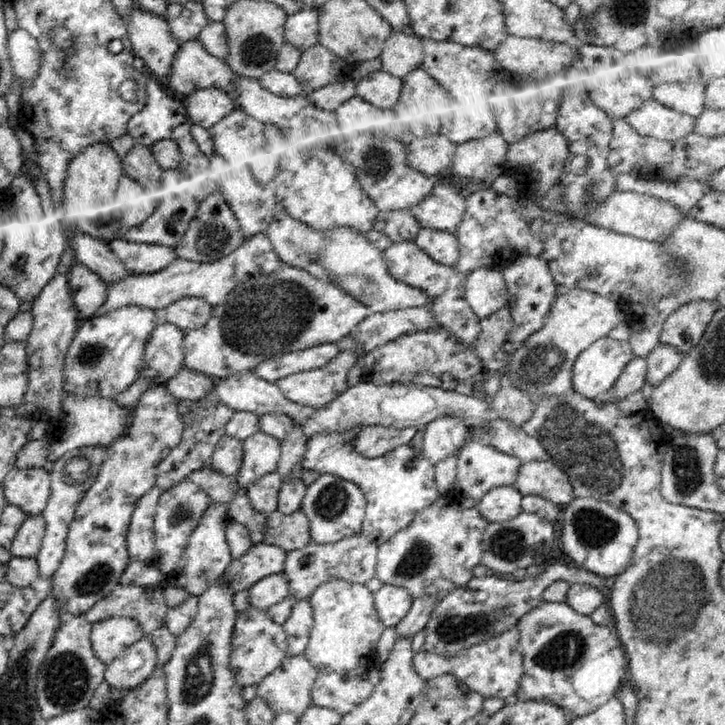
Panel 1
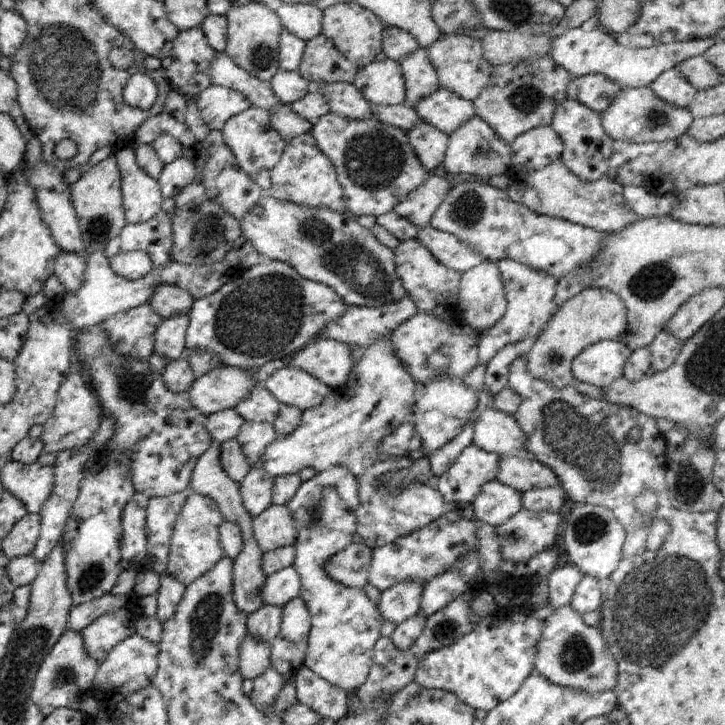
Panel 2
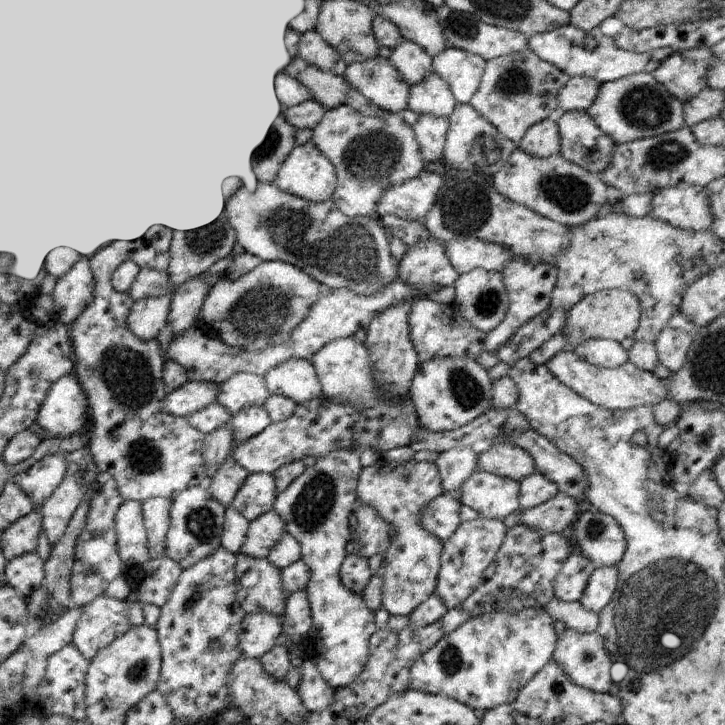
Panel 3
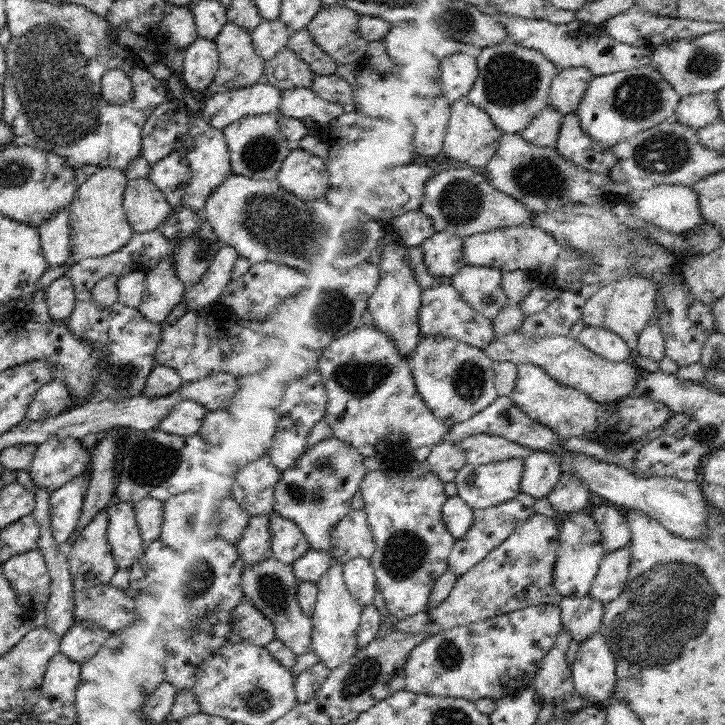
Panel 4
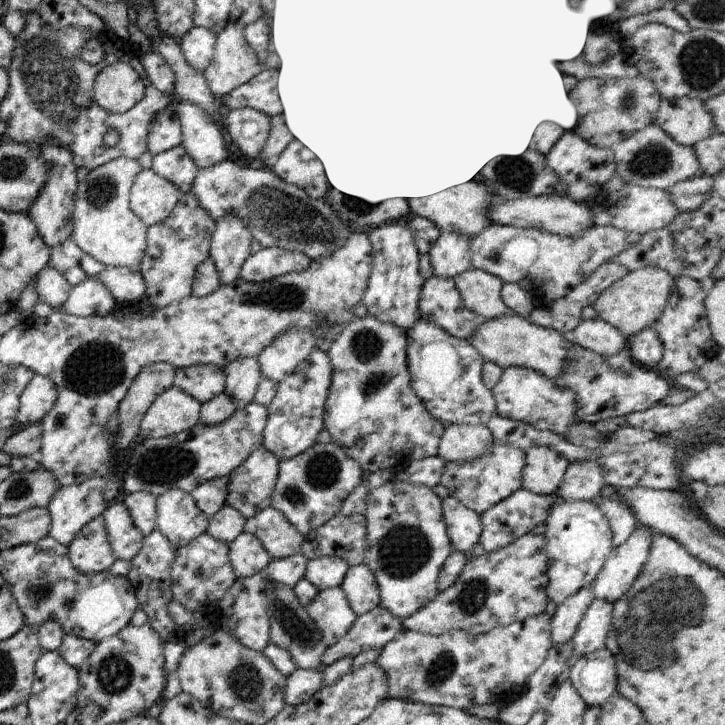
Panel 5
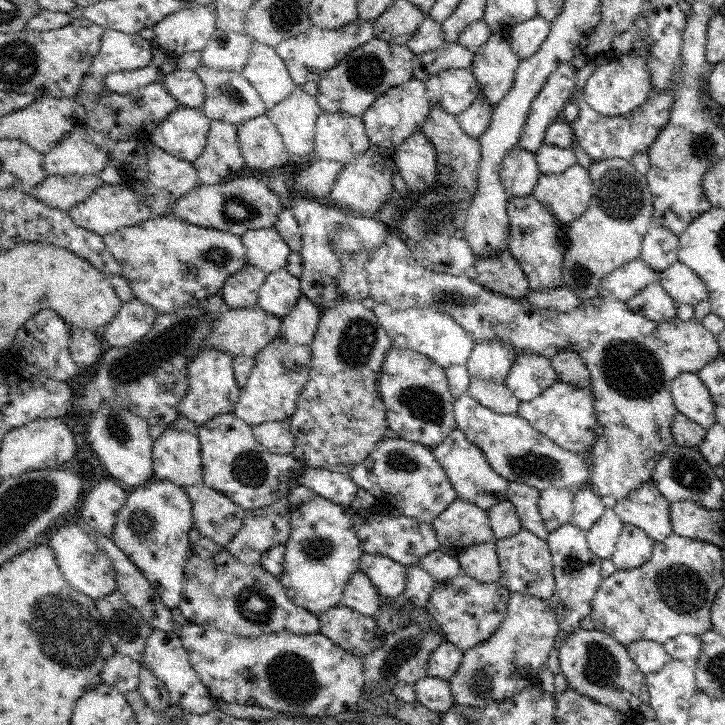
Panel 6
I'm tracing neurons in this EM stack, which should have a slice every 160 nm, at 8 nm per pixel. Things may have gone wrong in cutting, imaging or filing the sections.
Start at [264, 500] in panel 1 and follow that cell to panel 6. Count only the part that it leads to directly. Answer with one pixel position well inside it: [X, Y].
[467, 470]

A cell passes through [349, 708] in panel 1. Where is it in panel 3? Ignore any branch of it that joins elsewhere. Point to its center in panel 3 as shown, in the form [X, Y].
[317, 695]

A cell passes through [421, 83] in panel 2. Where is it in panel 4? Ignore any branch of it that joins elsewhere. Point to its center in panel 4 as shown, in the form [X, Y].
[403, 45]

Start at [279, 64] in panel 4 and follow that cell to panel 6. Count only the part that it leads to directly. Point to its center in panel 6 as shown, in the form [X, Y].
[471, 10]

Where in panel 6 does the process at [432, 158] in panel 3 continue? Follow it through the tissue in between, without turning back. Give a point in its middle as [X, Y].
[294, 118]

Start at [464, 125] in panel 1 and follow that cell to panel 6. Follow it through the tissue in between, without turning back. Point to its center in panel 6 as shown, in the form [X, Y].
[307, 56]

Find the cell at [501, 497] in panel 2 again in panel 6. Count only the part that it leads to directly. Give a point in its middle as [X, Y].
[233, 464]

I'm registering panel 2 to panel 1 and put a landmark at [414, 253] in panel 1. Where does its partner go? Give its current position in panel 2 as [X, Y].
[409, 254]

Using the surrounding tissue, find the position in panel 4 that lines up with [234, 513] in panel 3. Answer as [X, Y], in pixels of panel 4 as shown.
[235, 509]

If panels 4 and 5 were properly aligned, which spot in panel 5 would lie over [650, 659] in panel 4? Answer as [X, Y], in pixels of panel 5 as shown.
[648, 663]

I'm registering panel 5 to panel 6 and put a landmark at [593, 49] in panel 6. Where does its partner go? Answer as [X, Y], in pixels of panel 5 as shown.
[131, 49]

